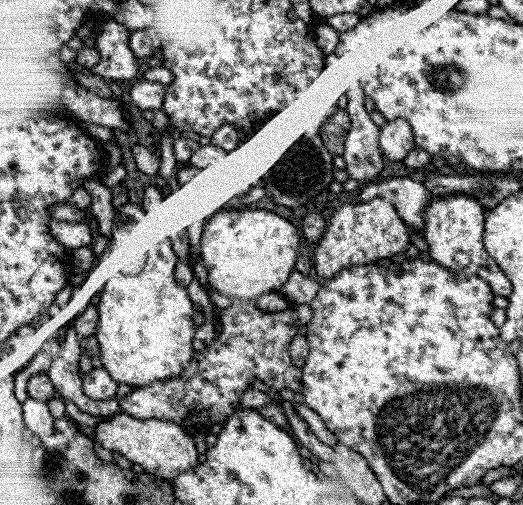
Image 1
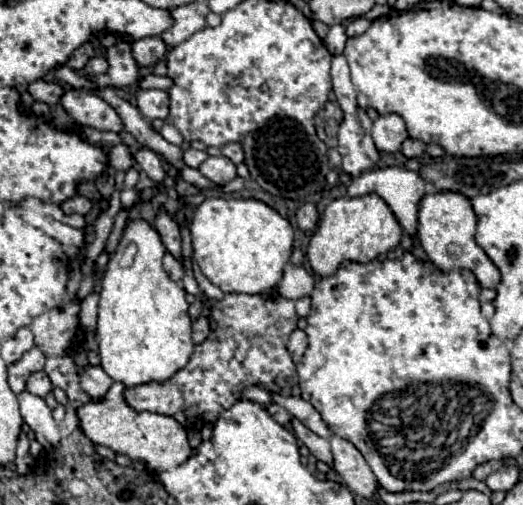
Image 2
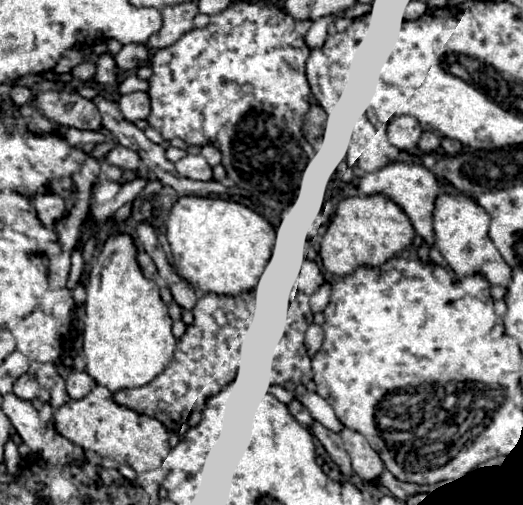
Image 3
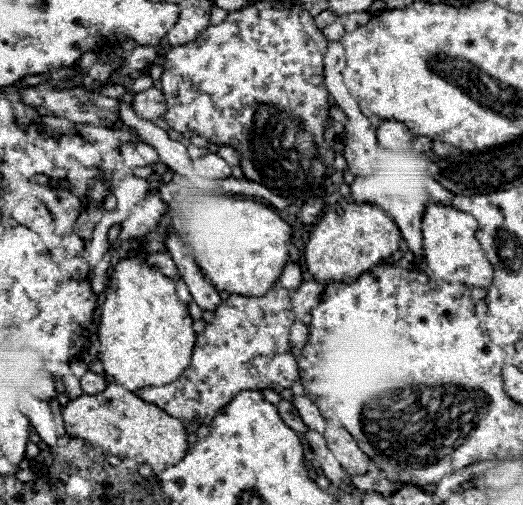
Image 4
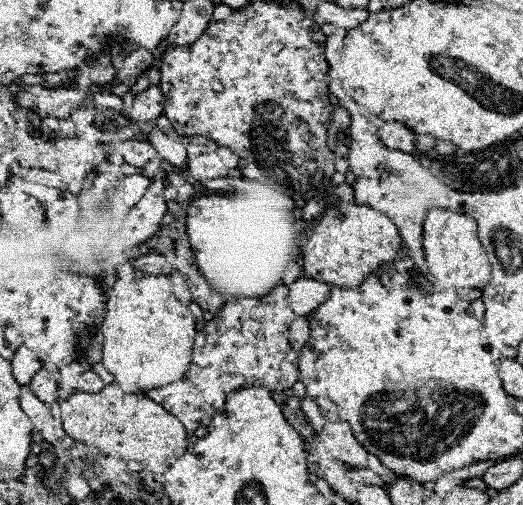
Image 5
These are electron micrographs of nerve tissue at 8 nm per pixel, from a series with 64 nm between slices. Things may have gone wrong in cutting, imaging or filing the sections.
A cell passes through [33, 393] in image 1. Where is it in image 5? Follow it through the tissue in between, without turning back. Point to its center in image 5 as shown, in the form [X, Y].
[44, 386]

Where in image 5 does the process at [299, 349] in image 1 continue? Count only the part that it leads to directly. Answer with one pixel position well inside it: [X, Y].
[299, 333]

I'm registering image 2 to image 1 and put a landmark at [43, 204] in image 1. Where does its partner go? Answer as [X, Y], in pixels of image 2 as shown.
[47, 209]

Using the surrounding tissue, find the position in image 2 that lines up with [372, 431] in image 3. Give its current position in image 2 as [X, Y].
[360, 435]

